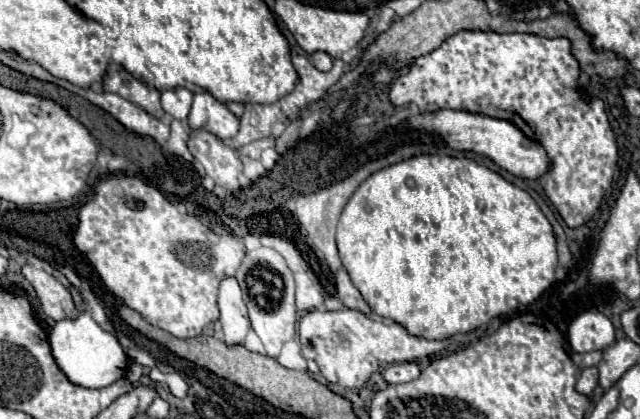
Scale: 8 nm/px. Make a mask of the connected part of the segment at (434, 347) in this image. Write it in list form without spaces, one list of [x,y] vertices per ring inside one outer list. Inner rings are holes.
[[[311,310],[299,322],[301,354],[307,360],[315,360],[321,374],[331,384],[349,388],[363,388],[365,382],[385,364],[415,362],[423,356],[443,350],[449,340],[425,340],[411,336],[401,324],[385,318],[367,318],[357,310]]]

